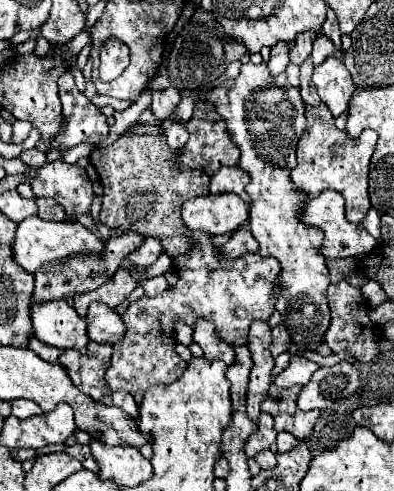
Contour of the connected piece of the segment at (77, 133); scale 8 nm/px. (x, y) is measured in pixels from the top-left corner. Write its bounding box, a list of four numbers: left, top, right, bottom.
[52,71,108,149]

